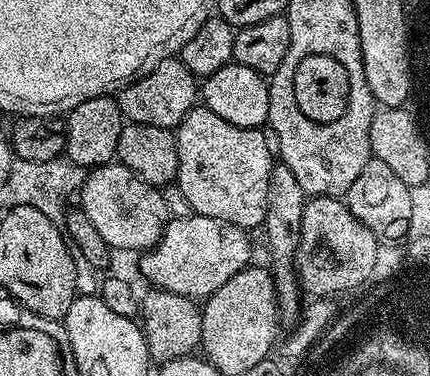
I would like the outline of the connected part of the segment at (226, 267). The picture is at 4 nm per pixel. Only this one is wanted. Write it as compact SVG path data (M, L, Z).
M185 215L173 217L166 223L155 247L139 257L140 270L153 287L202 300L228 282L232 275L249 267L252 248L245 229L234 227L222 219L208 218L207 215Z

